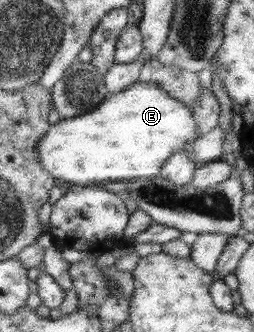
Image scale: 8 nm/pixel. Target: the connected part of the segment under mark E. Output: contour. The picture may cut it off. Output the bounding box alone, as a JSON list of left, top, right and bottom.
[38,80,200,187]

